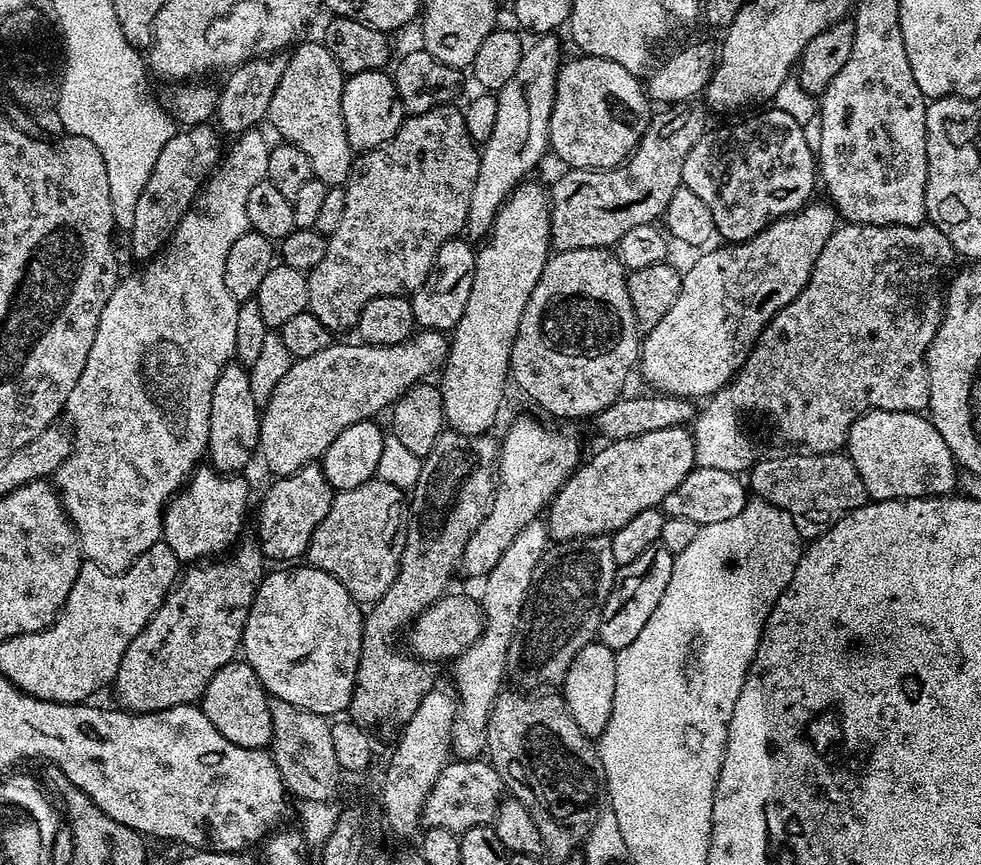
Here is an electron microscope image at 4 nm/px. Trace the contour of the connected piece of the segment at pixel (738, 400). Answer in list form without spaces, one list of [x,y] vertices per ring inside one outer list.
[[[927,222],[918,226],[866,226],[865,224],[841,223],[836,231],[830,234],[826,246],[822,246],[822,254],[818,254],[818,262],[814,262],[814,270],[810,274],[806,286],[798,294],[798,298],[794,298],[794,302],[785,306],[761,330],[756,345],[752,347],[751,354],[746,358],[744,365],[736,371],[736,377],[726,387],[720,388],[710,397],[712,416],[697,415],[691,421],[692,449],[697,465],[702,468],[744,474],[756,463],[758,459],[756,444],[748,437],[748,432],[744,429],[743,422],[740,421],[740,415],[743,412],[768,412],[773,426],[780,431],[781,438],[789,440],[792,444],[801,444],[804,447],[801,449],[807,450],[809,453],[841,451],[848,443],[850,426],[869,408],[923,413],[928,406],[928,366],[926,363],[928,347],[944,315],[948,267],[951,266],[952,260],[956,259],[957,255],[952,249],[950,238],[946,238],[946,234],[942,234],[942,230],[938,230],[933,224]]]

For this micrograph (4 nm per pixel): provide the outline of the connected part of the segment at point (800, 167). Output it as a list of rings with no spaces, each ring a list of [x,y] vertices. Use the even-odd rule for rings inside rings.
[[[768,108],[765,112],[756,112],[753,116],[748,116],[745,120],[740,120],[737,124],[728,124],[725,128],[716,128],[705,131],[703,136],[690,146],[690,154],[686,154],[686,162],[682,162],[682,184],[683,187],[689,188],[706,202],[707,208],[710,209],[710,218],[714,218],[716,227],[716,236],[724,239],[724,242],[739,242],[749,240],[751,236],[757,236],[760,231],[772,224],[775,220],[781,220],[783,216],[791,216],[793,212],[799,212],[805,204],[813,199],[812,191],[818,188],[818,160],[814,155],[814,148],[808,145],[808,136],[804,133],[804,128],[788,112],[783,112],[780,108]]]

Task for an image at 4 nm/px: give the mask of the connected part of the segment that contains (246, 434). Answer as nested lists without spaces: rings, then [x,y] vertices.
[[[229,362],[214,382],[214,398],[210,398],[210,434],[207,459],[211,467],[225,474],[240,474],[257,455],[260,447],[261,405],[254,402],[250,390],[248,368],[239,362]]]

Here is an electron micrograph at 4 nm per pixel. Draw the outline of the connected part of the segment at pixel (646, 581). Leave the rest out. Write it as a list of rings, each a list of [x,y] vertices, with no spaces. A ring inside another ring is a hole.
[[[657,543],[650,546],[646,554],[634,558],[634,562],[617,567],[616,581],[610,590],[610,598],[606,598],[600,615],[599,643],[605,644],[607,648],[619,650],[630,646],[630,642],[638,638],[638,633],[642,631],[642,626],[646,626],[650,614],[654,614],[654,606],[662,602],[666,586],[670,586],[673,559],[673,552]]]

